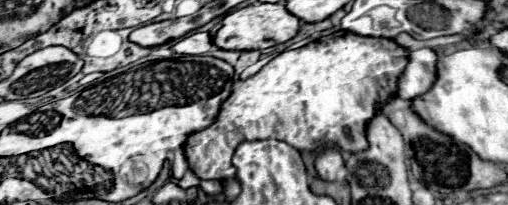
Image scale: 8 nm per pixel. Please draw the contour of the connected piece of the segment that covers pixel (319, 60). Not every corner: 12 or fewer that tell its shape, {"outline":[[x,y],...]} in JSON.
{"outline":[[345,30],[237,80],[187,138],[201,180],[275,138],[369,148],[409,50]]}

